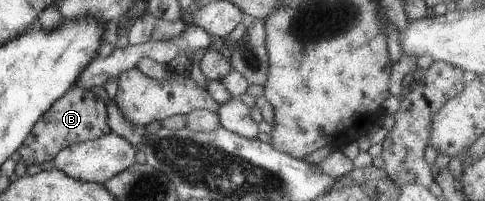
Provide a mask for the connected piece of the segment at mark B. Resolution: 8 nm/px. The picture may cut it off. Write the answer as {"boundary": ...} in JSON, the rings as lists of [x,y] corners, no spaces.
{"boundary":[[[74,85],[34,123],[32,131],[28,133],[28,137],[17,151],[26,168],[29,165],[41,166],[44,161],[52,161],[56,154],[65,147],[95,140],[97,137],[102,137],[102,135],[110,132],[106,102],[92,91]]]}

